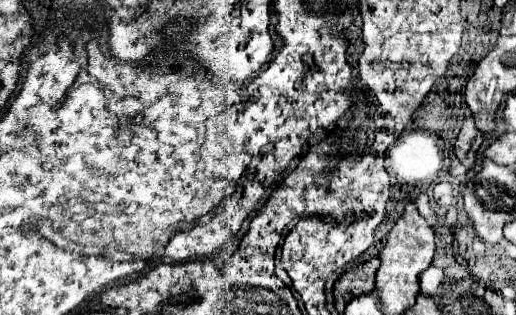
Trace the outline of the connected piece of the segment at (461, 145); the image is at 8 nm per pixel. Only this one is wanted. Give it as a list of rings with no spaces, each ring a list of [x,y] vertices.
[[[465,119],[459,135],[457,135],[457,141],[455,141],[455,155],[457,159],[465,165],[467,171],[471,171],[475,167],[475,159],[477,159],[477,151],[483,143],[483,133],[475,129],[475,123],[473,119]]]

